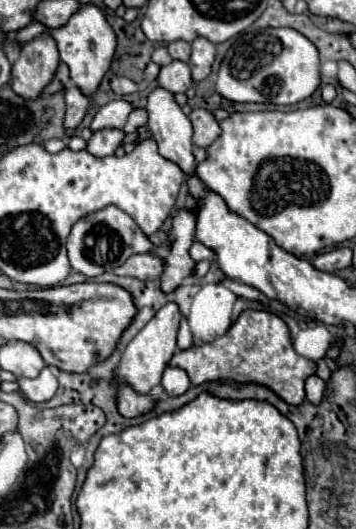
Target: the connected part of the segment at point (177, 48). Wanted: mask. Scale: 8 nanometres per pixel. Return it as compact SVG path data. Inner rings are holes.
M177 40L177 42L171 42L167 48L169 48L169 54L171 54L173 60L189 62L189 56L191 56L191 44L189 42Z

